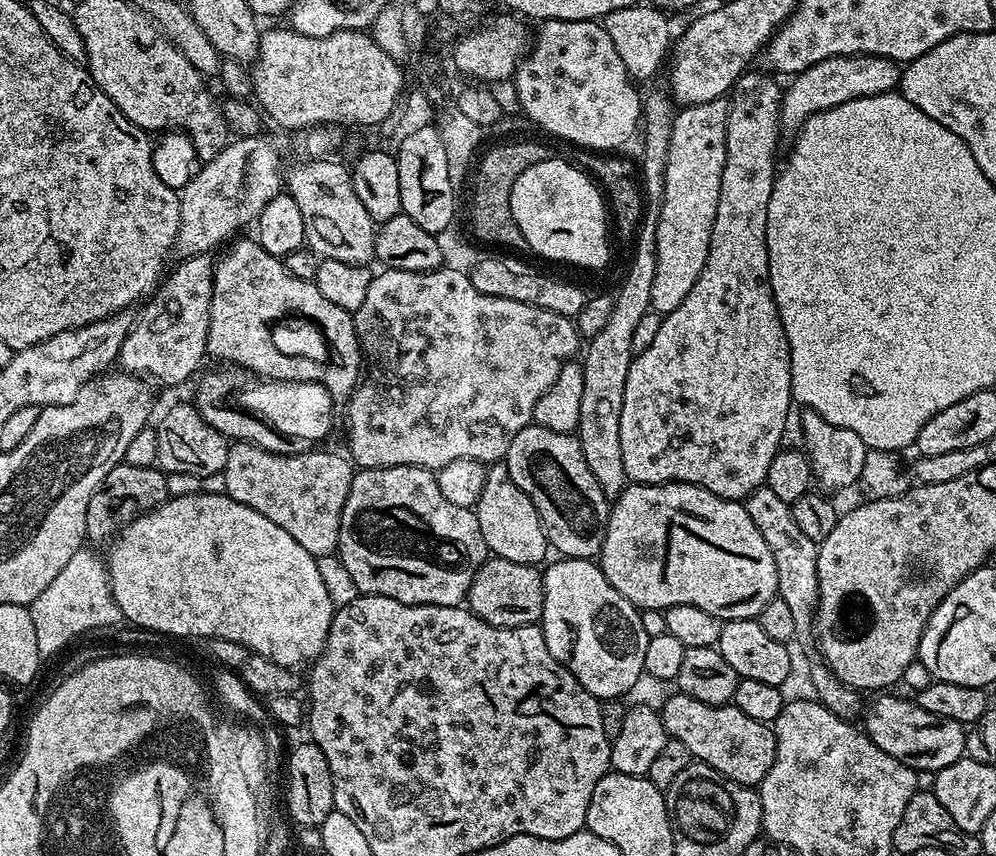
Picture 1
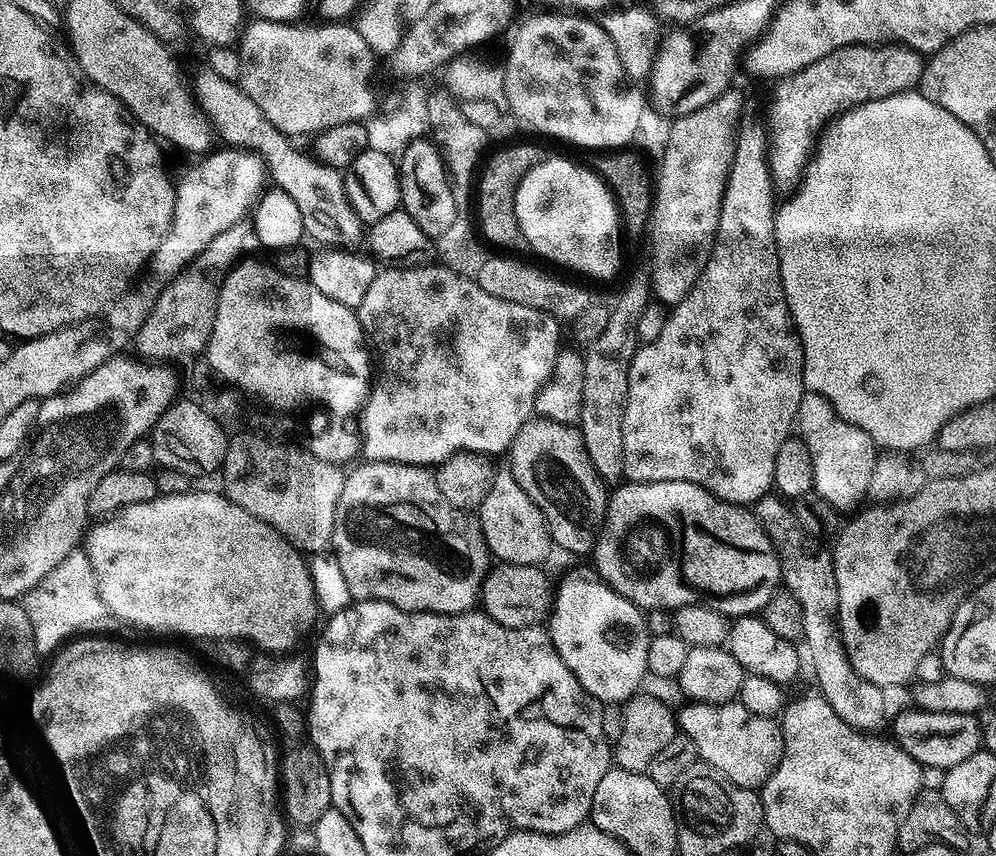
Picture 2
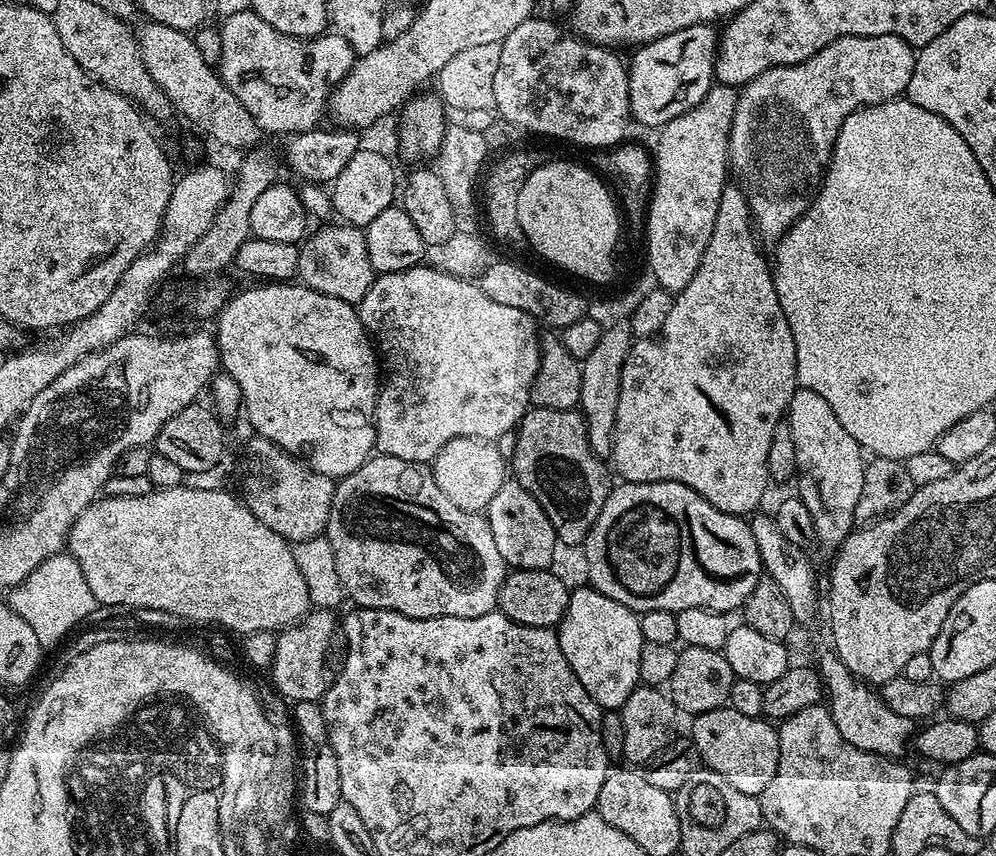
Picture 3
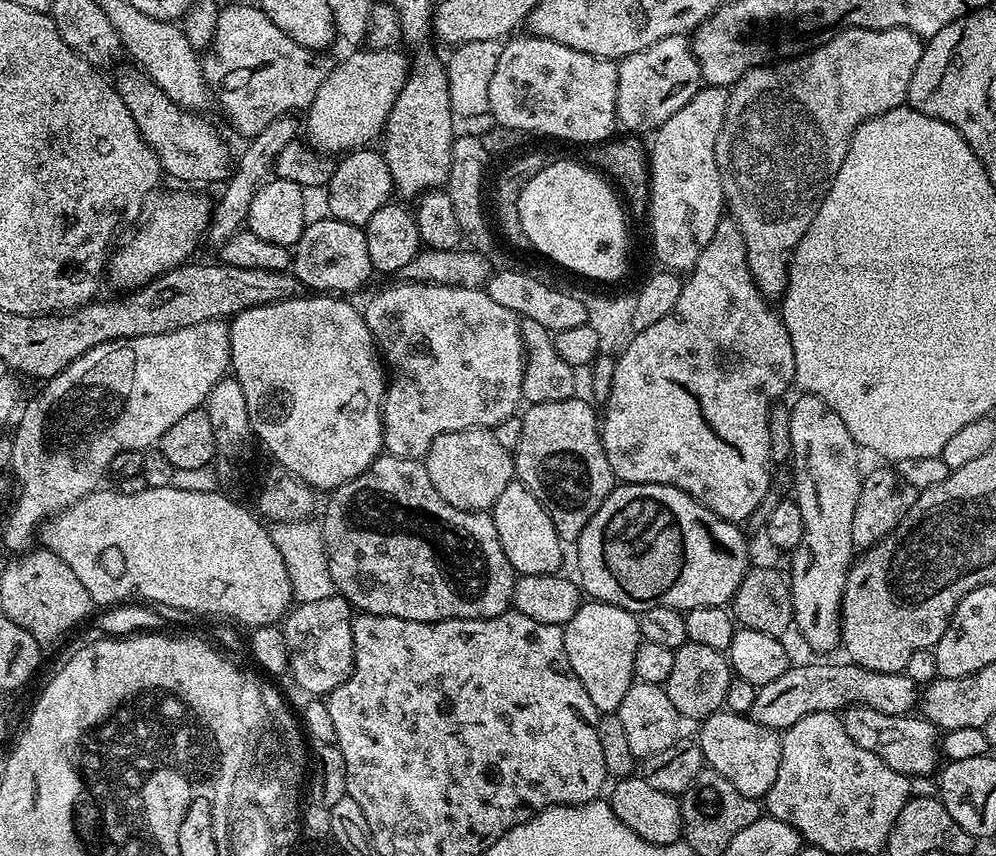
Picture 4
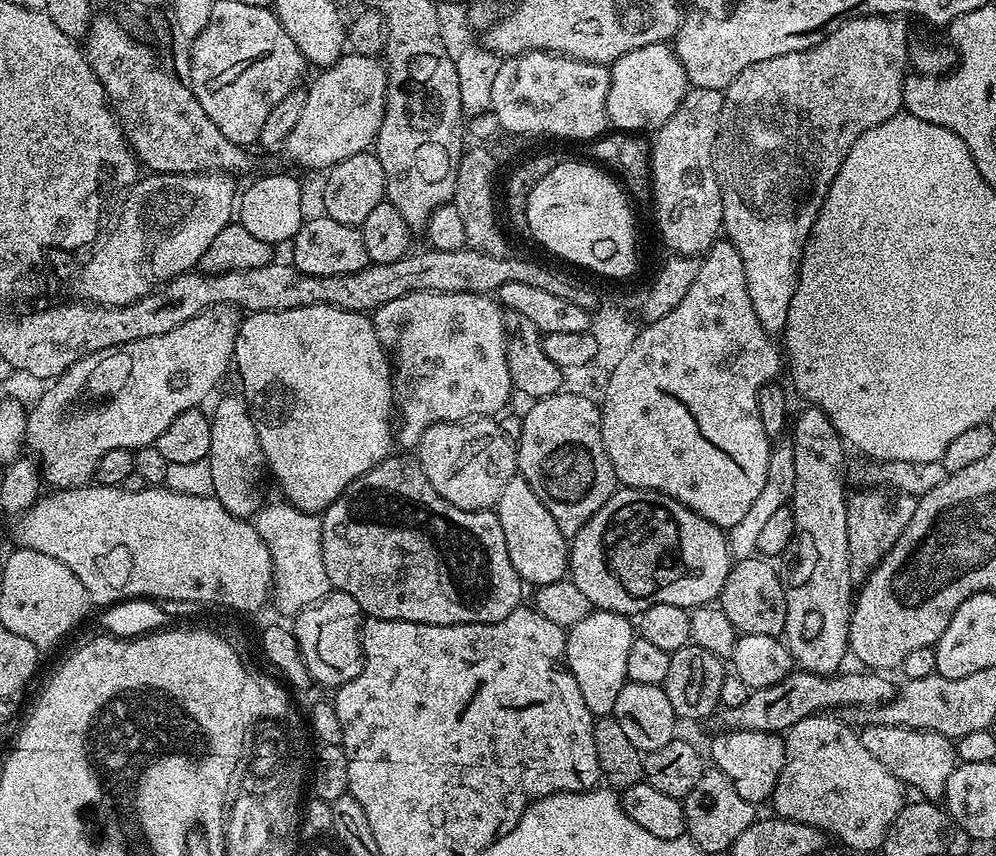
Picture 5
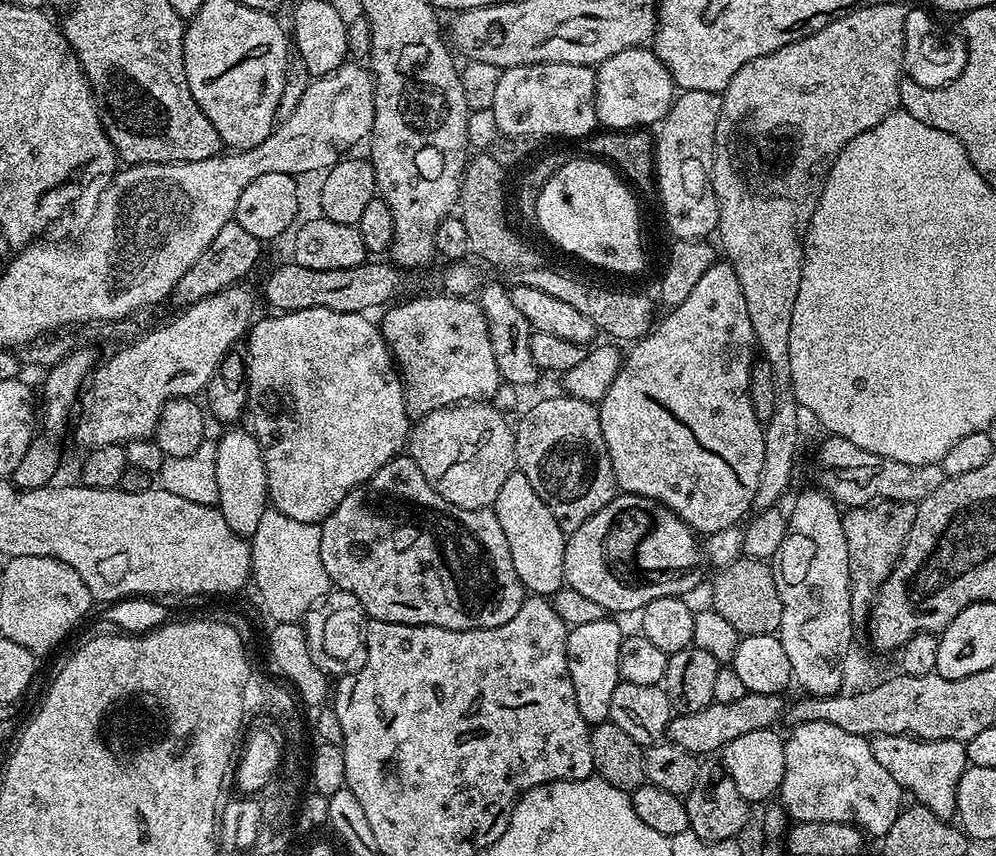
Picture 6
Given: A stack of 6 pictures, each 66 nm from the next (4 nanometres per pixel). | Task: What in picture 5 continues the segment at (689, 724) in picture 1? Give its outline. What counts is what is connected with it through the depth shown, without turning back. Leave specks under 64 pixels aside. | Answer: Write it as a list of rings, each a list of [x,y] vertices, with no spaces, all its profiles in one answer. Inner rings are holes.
[[[724,730],[721,736],[712,740],[712,760],[715,771],[726,774],[730,782],[734,782],[734,790],[738,790],[746,802],[760,806],[762,802],[771,801],[772,791],[782,774],[784,761],[783,735],[762,730]]]

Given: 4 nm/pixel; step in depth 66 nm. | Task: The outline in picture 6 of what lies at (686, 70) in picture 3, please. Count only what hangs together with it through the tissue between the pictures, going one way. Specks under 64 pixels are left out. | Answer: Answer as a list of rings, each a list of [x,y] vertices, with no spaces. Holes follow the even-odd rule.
[[[651,47],[622,50],[596,68],[596,118],[608,130],[644,130],[659,125],[678,89]]]

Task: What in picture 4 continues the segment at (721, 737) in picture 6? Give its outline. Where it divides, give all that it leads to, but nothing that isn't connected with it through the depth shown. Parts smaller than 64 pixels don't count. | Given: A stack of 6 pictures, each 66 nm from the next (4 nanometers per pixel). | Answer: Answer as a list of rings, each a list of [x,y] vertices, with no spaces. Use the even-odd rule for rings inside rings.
[[[851,662],[843,663],[793,663],[786,674],[774,678],[774,682],[766,682],[757,687],[750,713],[752,720],[758,722],[758,726],[783,730],[794,726],[794,722],[802,722],[806,714],[839,713],[853,704],[895,716],[907,716],[917,707],[922,695],[921,685],[914,683],[904,671],[875,672]]]

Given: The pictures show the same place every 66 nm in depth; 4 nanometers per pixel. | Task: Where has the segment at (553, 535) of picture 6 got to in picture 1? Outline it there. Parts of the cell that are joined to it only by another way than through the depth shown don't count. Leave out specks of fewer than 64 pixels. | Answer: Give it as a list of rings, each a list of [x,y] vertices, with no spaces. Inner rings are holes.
[[[496,462],[488,468],[486,486],[482,486],[474,511],[482,538],[493,557],[537,566],[545,563],[544,555],[550,552],[550,545],[544,533],[544,523],[538,518],[538,510],[534,510],[534,502],[514,486],[507,463]]]

